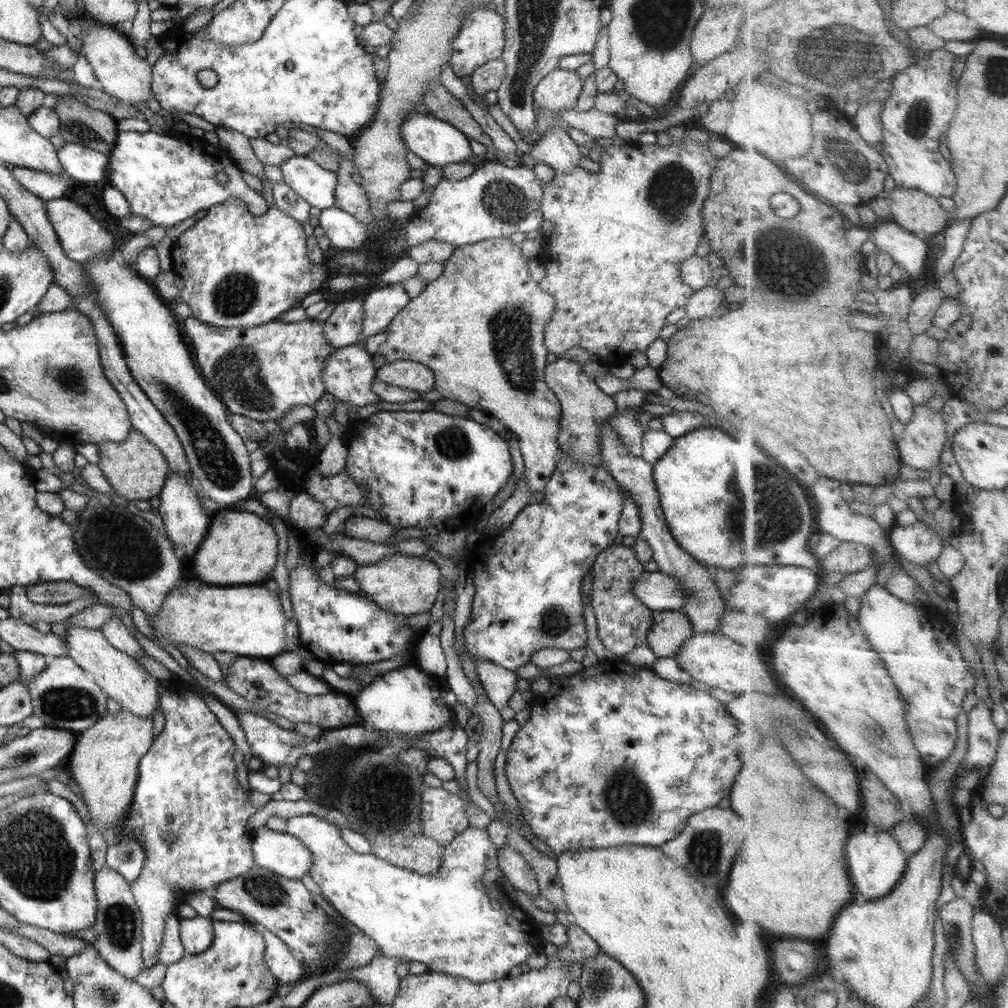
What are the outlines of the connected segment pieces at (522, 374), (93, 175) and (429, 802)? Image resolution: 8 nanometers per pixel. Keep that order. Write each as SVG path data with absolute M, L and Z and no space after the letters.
M508 238L488 239L474 244L456 247L452 256L449 256L444 262L444 270L436 280L428 282L426 288L410 299L410 302L392 319L390 332L386 341L378 347L375 355L386 356L384 362L390 363L397 360L413 360L427 367L434 373L435 385L434 390L439 392L444 399L462 402L462 404L483 411L484 413L496 418L501 425L518 440L520 452L524 458L526 480L532 492L532 496L528 505L535 504L534 493L545 489L547 480L550 475L556 470L559 464L559 450L557 436L560 430L561 407L557 397L550 391L548 385L544 381L544 369L546 366L547 346L545 345L545 324L551 319L555 311L555 298L543 291L539 287L539 282L534 281L528 271L529 259L522 253L520 244L510 241Z
M66 143L57 150L57 157L65 174L70 176L72 183L96 184L104 178L107 179L109 155L106 153L81 144Z
M429 787L421 794L423 834L436 839L442 847L469 827L464 800L443 787Z

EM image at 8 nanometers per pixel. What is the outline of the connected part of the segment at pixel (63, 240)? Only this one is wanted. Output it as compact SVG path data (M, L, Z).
M64 196L59 199L43 200L46 212L54 230L56 231L61 249L70 260L76 263L84 263L94 257L103 255L112 255L118 249L114 246L114 236L108 233L105 228L100 226L98 220L92 218L90 212L86 212L82 206L78 206L72 198Z

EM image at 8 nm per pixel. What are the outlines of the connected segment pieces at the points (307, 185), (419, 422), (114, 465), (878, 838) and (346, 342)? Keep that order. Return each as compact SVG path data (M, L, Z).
M307 155L291 156L280 166L283 182L311 206L324 210L335 206L337 174L322 168Z
M404 410L395 411L379 411L371 415L363 421L352 421L349 431L346 432L346 442L348 444L348 458L346 458L345 471L353 476L353 481L356 484L361 484L365 488L365 502L367 502L367 509L369 514L374 514L381 522L387 523L394 527L400 528L417 528L421 532L428 531L455 531L468 527L470 524L482 518L483 508L486 504L491 503L492 499L503 486L507 483L509 476L513 470L512 456L509 450L508 440L503 439L485 425L478 424L470 417L458 417L448 414L441 414L435 410L427 412L404 412Z
M132 429L123 442L105 441L98 443L97 446L100 452L98 466L118 496L128 501L148 501L149 498L159 496L166 477L171 473L171 468L166 458L162 456L162 452L150 440L147 440L146 435Z
M878 830L875 834L861 831L850 837L849 844L850 873L859 892L867 899L878 900L888 897L902 880L910 868L910 856L900 844L893 831Z
M349 300L338 303L325 320L323 335L335 349L356 345L360 340L365 308L363 300Z

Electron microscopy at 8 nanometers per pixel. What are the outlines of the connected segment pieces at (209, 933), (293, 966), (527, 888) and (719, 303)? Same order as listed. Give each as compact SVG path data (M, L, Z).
M197 915L194 918L181 919L180 940L188 955L197 955L210 948L214 942L212 920Z
M254 924L258 932L264 936L266 944L265 963L276 977L276 980L281 983L290 981L300 981L304 974L302 963L296 960L288 949L272 932L266 928L262 928L260 924Z
M503 845L497 850L497 860L501 873L512 887L526 892L534 898L540 894L540 888L532 868L515 848Z
M708 286L693 293L686 303L685 312L691 320L700 320L714 317L726 307L721 286Z

